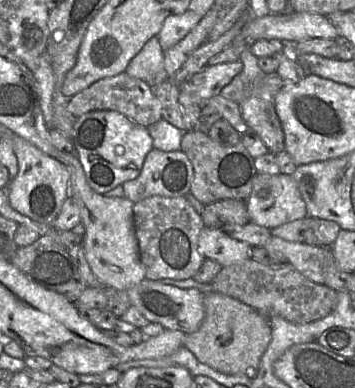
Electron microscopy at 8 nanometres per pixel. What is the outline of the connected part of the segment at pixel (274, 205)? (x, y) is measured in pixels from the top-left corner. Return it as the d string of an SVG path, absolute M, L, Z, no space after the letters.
M257 173L246 207L250 221L268 229L307 216L306 204L289 174Z

